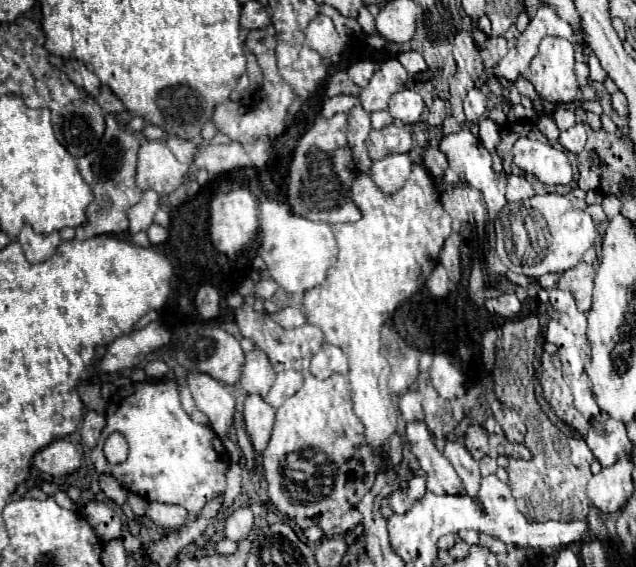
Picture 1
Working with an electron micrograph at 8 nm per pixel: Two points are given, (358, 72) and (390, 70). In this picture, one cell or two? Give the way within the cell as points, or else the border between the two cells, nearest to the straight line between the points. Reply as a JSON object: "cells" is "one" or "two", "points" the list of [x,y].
{"cells":"two","points":[[361,88],[364,88],[366,87],[366,85],[368,85],[370,79],[373,77],[373,74],[377,71],[378,64]]}

